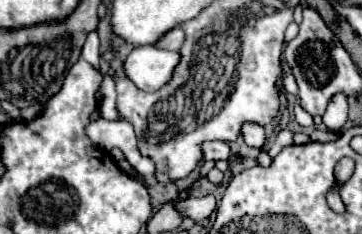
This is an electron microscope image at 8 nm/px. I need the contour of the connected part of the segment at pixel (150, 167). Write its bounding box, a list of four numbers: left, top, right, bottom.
[87,119,155,175]

